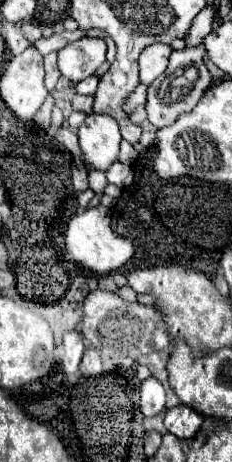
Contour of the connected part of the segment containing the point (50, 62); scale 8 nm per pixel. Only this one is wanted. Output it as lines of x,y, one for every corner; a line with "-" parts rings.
49,53
45,55
45,87
49,91
55,89
55,83
59,79
59,69
57,69
57,53

